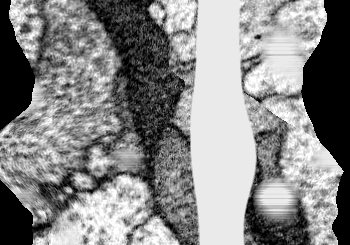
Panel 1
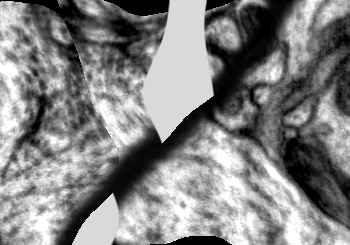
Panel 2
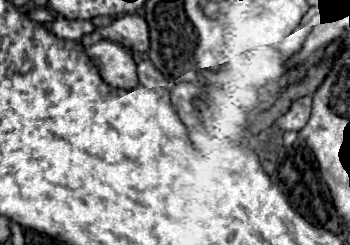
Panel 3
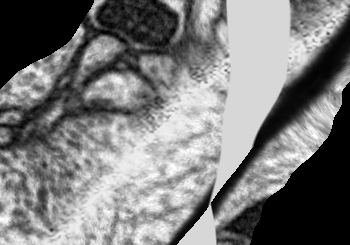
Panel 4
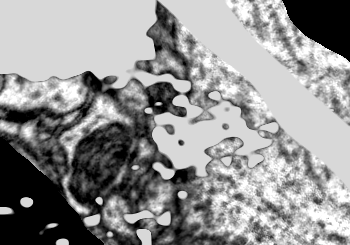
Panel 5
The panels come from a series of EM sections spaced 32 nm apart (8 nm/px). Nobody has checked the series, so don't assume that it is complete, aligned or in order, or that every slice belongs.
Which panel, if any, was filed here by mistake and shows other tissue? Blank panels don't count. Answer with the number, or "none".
1

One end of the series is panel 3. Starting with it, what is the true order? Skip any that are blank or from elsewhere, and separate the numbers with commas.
3, 4, 2, 5

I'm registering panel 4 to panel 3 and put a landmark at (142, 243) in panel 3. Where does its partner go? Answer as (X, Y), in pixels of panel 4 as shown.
(296, 159)

